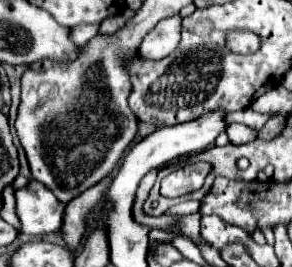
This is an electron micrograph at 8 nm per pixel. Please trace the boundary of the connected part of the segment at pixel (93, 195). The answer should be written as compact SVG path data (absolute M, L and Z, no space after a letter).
M101 181L99 185L95 185L93 189L87 189L85 193L81 193L79 197L75 197L67 209L65 209L65 221L63 221L63 237L67 241L67 245L71 249L75 249L85 233L85 225L87 225L87 217L95 211L97 203L103 197L103 191L107 187L107 181Z

